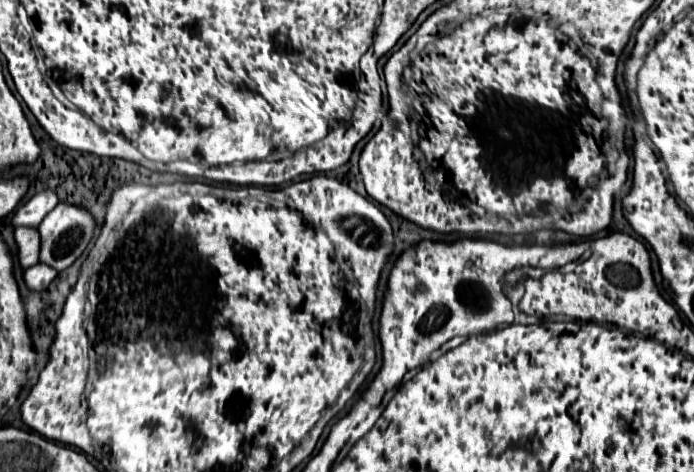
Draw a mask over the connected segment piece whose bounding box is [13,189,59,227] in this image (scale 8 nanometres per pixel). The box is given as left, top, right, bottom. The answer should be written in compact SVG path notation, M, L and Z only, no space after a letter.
M51 189L41 191L41 193L33 195L23 207L19 207L19 211L13 217L13 225L15 227L19 227L19 225L37 227L43 221L43 217L53 207L57 207L57 203L59 203L59 197L55 197L55 193L51 193Z

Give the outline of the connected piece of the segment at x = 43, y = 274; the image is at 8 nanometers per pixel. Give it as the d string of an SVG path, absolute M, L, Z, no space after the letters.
M37 263L25 271L25 283L31 291L43 291L49 287L49 283L55 279L55 275L57 275L55 269L49 269L49 265Z

